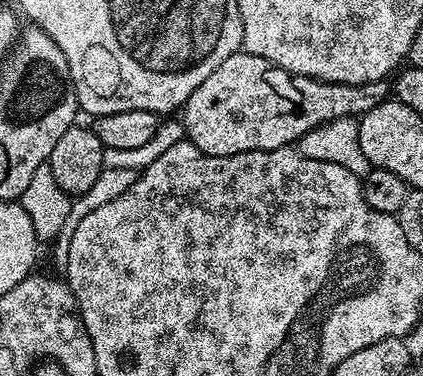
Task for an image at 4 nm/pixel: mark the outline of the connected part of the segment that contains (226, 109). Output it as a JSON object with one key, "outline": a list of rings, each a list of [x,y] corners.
{"outline":[[[238,52],[227,56],[227,60],[223,60],[223,64],[219,64],[219,68],[215,68],[215,72],[211,72],[211,76],[207,76],[207,80],[203,80],[195,92],[191,92],[183,107],[184,133],[187,141],[195,144],[195,148],[207,156],[235,156],[239,152],[292,147],[316,126],[340,118],[360,119],[361,115],[371,112],[371,108],[386,101],[390,94],[390,83],[385,80],[371,84],[320,82],[314,78],[289,74],[283,68],[263,60],[263,56]]]}

